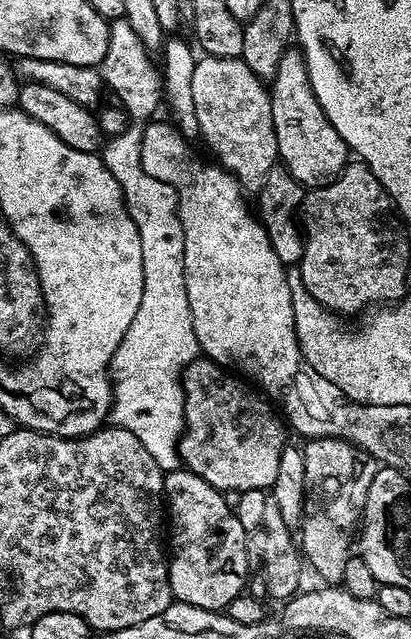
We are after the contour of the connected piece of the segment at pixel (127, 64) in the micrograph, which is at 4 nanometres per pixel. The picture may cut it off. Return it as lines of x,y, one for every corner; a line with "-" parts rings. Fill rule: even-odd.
125,17
116,18
111,22
111,31
109,32
109,48
105,52
103,61
101,63
101,73
106,89
111,90
119,97
119,102
132,114
135,118
143,118
147,120
152,117
151,114
159,106
159,98
161,102
161,95
163,94
163,80
160,71
151,63
152,55
149,53
143,41
137,36
137,32
133,32
133,24
129,24
129,20

